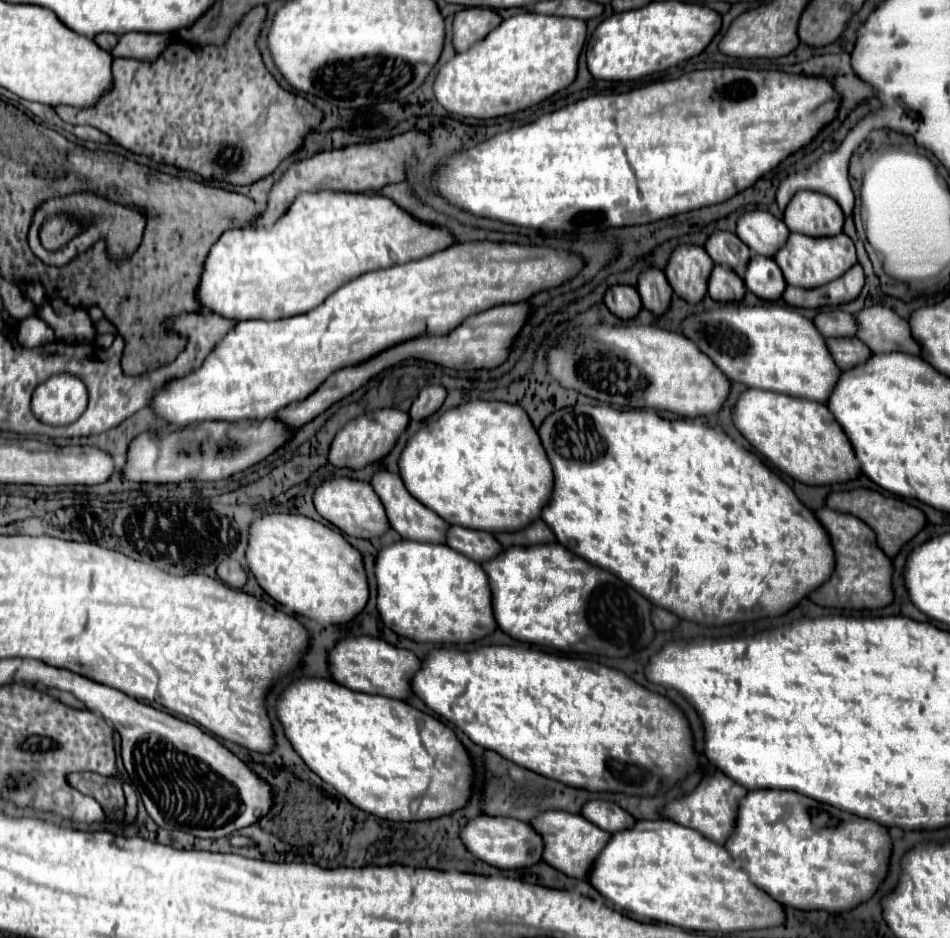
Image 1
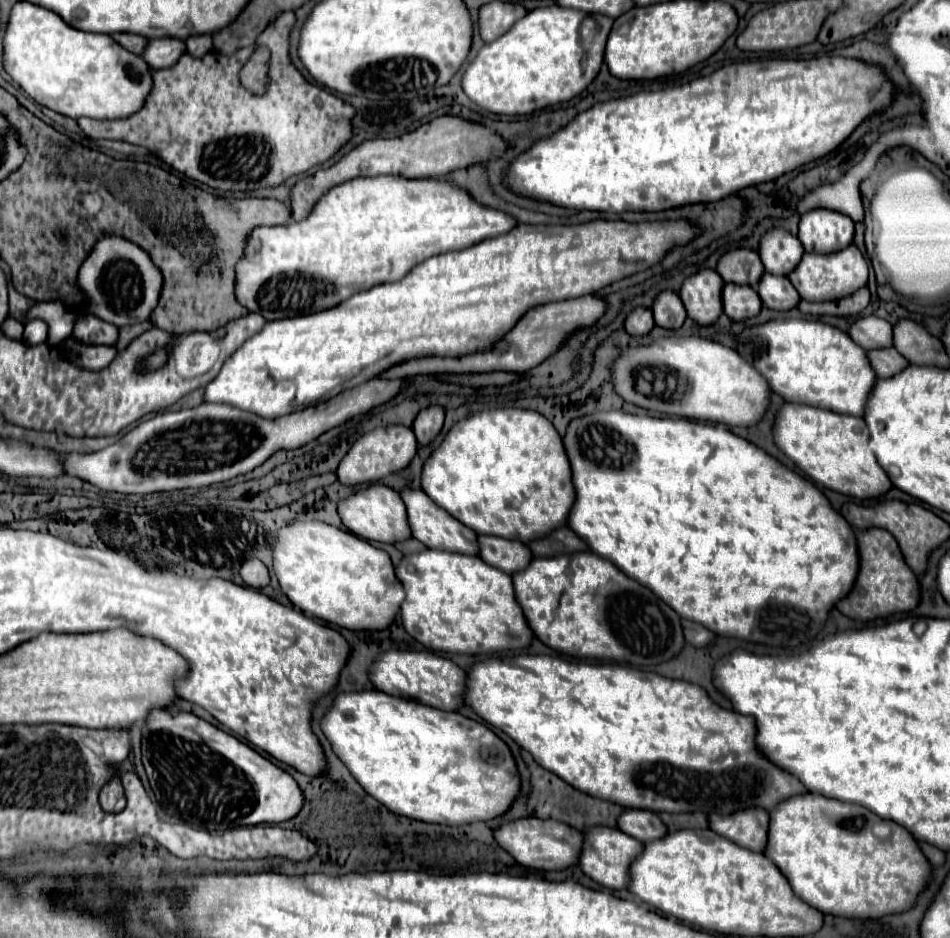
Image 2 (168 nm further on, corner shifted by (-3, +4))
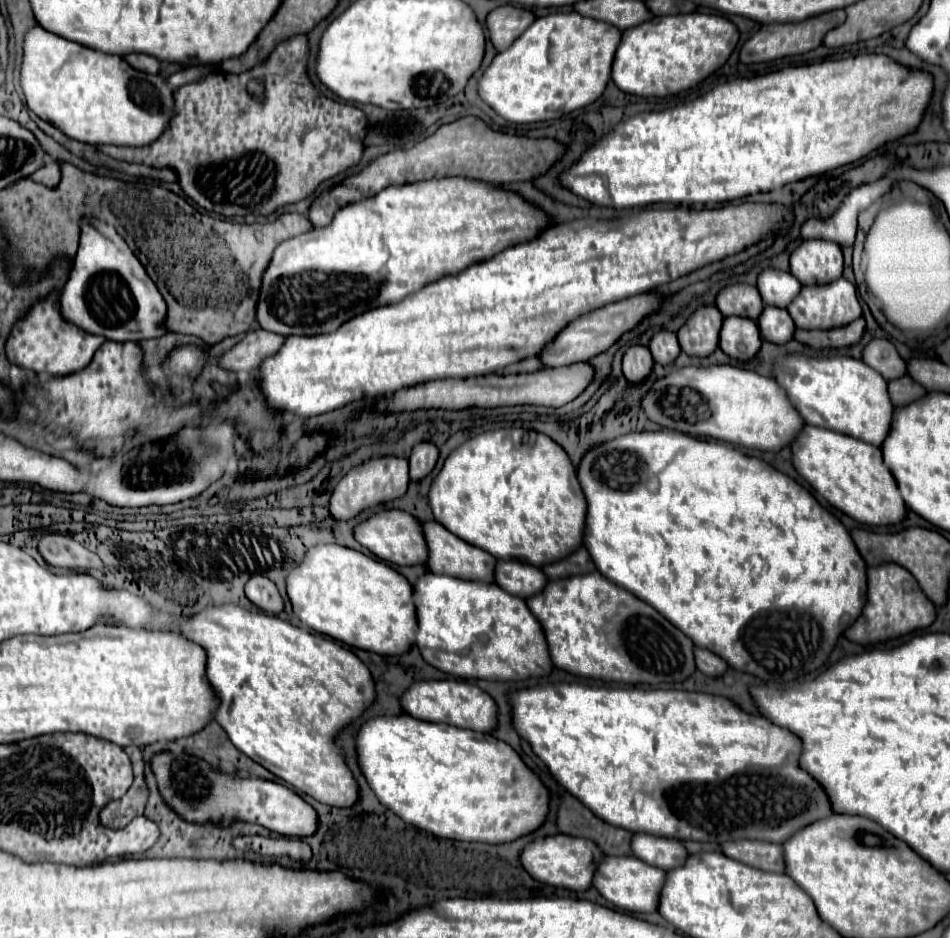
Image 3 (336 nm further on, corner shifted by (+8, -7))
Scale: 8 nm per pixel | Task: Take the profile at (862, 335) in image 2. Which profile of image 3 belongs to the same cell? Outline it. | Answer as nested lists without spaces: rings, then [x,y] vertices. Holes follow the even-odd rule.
[[[872,338],[862,350],[862,362],[880,372],[884,378],[900,378],[906,374],[904,360],[886,338]]]

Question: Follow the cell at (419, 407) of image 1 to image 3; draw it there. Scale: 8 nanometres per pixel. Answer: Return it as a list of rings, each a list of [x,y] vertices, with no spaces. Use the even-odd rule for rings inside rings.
[[[418,442],[410,454],[410,478],[424,478],[438,460],[438,448],[432,442]]]

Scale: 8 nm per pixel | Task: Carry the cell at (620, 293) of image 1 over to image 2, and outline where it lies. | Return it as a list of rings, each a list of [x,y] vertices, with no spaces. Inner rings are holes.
[[[635,309],[629,319],[625,321],[625,331],[633,337],[643,337],[647,335],[651,329],[655,327],[655,321],[653,321],[653,315],[651,311],[647,309]]]

